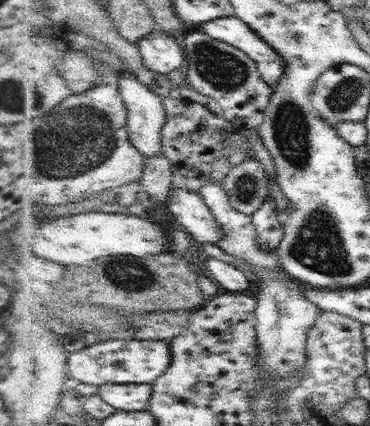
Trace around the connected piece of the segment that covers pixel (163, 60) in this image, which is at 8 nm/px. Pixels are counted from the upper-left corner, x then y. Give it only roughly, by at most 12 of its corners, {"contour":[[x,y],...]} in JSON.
{"contour":[[160,28],[140,41],[146,67],[167,75],[187,67],[186,49]]}

